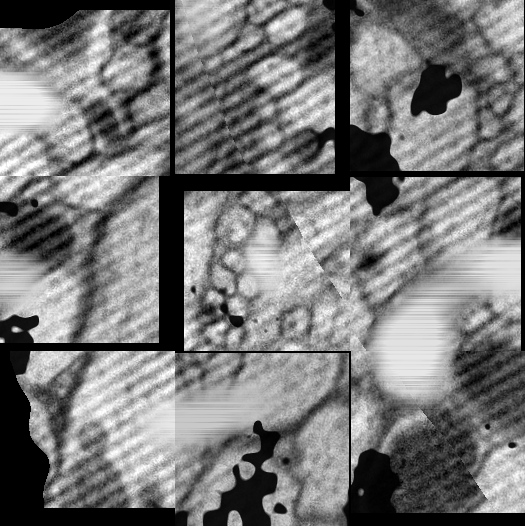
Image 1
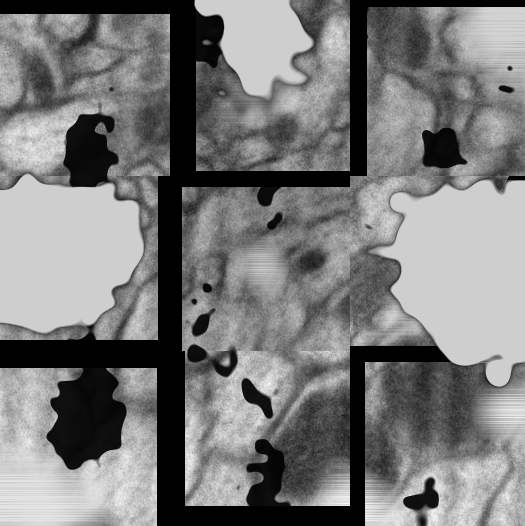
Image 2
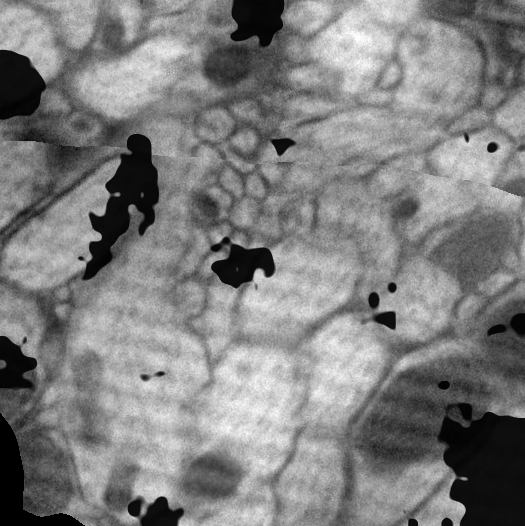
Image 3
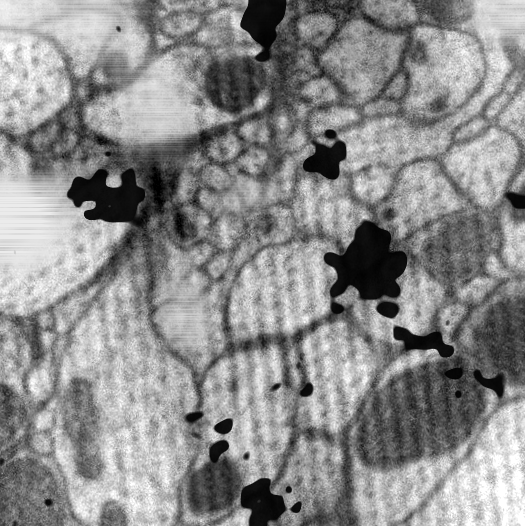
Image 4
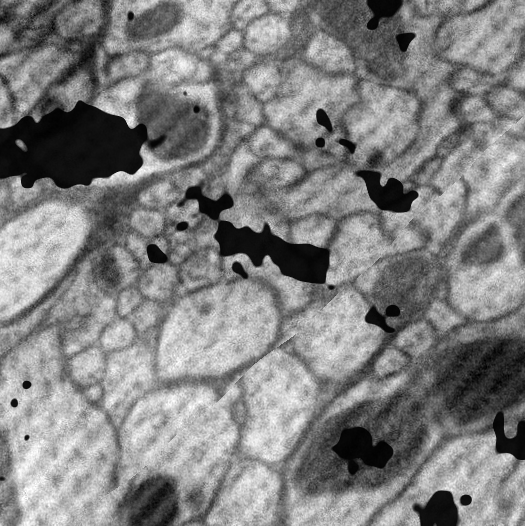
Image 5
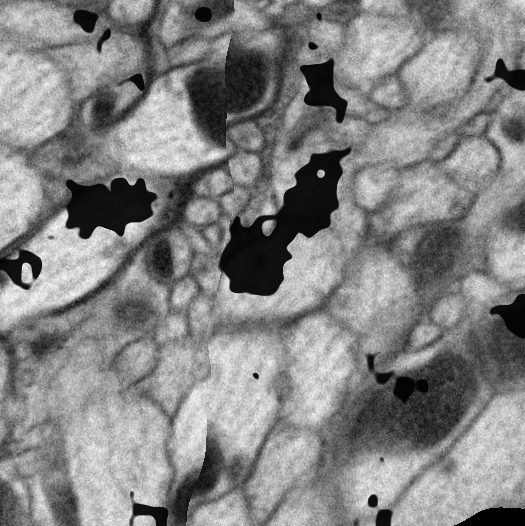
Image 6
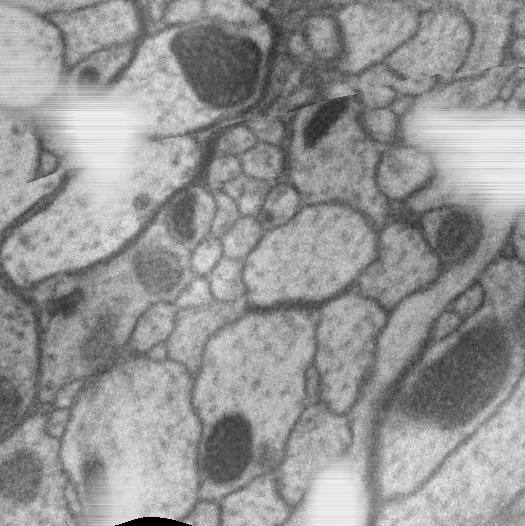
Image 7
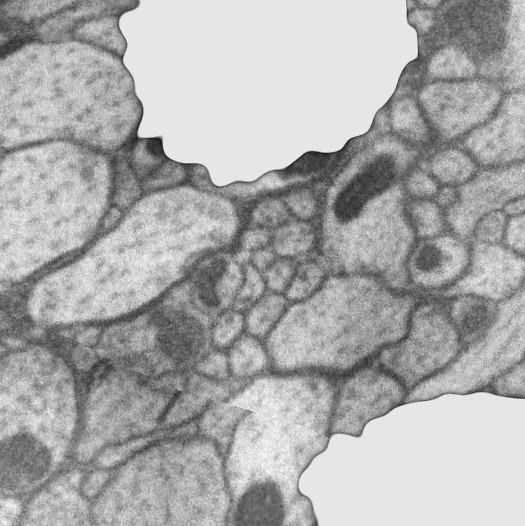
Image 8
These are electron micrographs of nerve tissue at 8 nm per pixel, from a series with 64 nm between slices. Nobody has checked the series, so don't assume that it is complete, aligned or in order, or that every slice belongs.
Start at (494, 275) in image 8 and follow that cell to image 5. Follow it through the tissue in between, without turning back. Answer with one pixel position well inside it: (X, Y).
(360, 246)

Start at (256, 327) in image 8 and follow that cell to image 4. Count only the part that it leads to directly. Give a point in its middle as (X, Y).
(226, 233)

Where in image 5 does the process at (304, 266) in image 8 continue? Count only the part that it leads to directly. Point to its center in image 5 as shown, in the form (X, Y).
(204, 268)

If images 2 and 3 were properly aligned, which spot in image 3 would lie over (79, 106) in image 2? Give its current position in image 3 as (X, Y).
(149, 48)

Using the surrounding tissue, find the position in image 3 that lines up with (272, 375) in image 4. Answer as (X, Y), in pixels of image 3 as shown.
(286, 360)

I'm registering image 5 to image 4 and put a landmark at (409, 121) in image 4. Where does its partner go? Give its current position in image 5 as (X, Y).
(342, 178)

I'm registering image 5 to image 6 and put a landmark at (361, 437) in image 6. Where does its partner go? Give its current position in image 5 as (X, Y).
(324, 466)

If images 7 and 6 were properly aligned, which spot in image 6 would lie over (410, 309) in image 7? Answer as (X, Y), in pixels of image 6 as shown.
(387, 321)

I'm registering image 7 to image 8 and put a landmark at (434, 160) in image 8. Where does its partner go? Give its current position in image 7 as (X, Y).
(364, 77)

